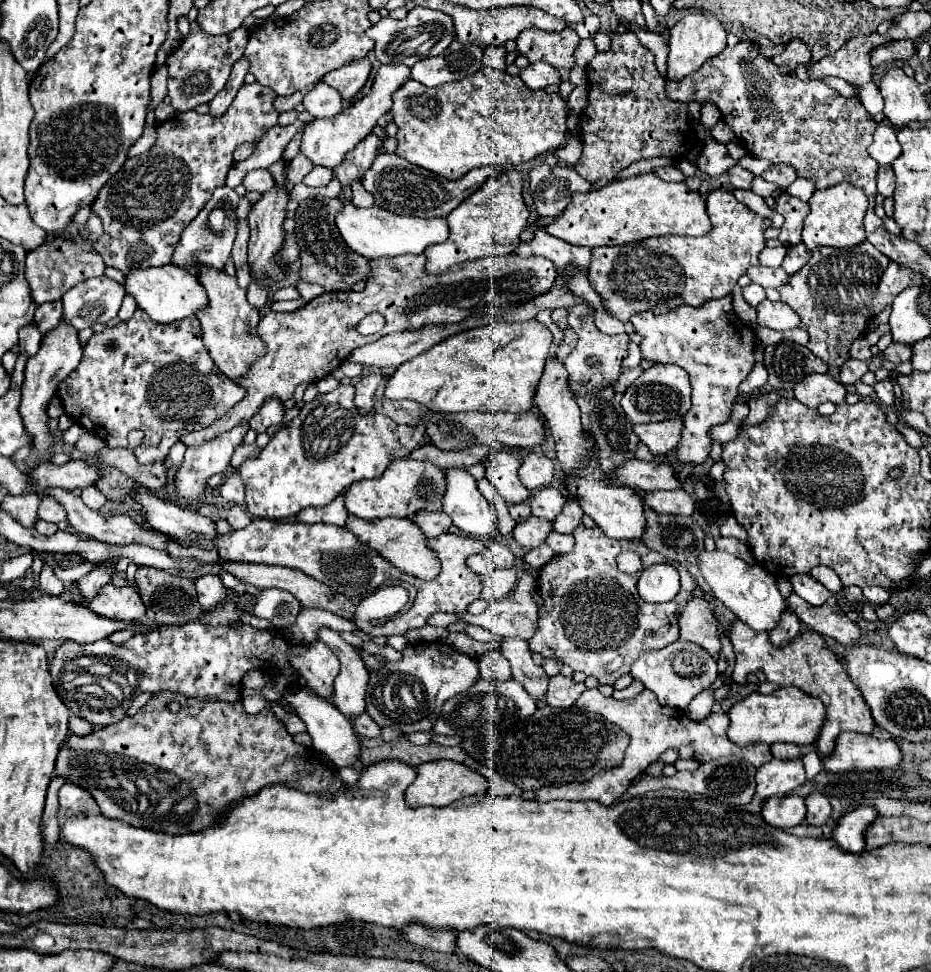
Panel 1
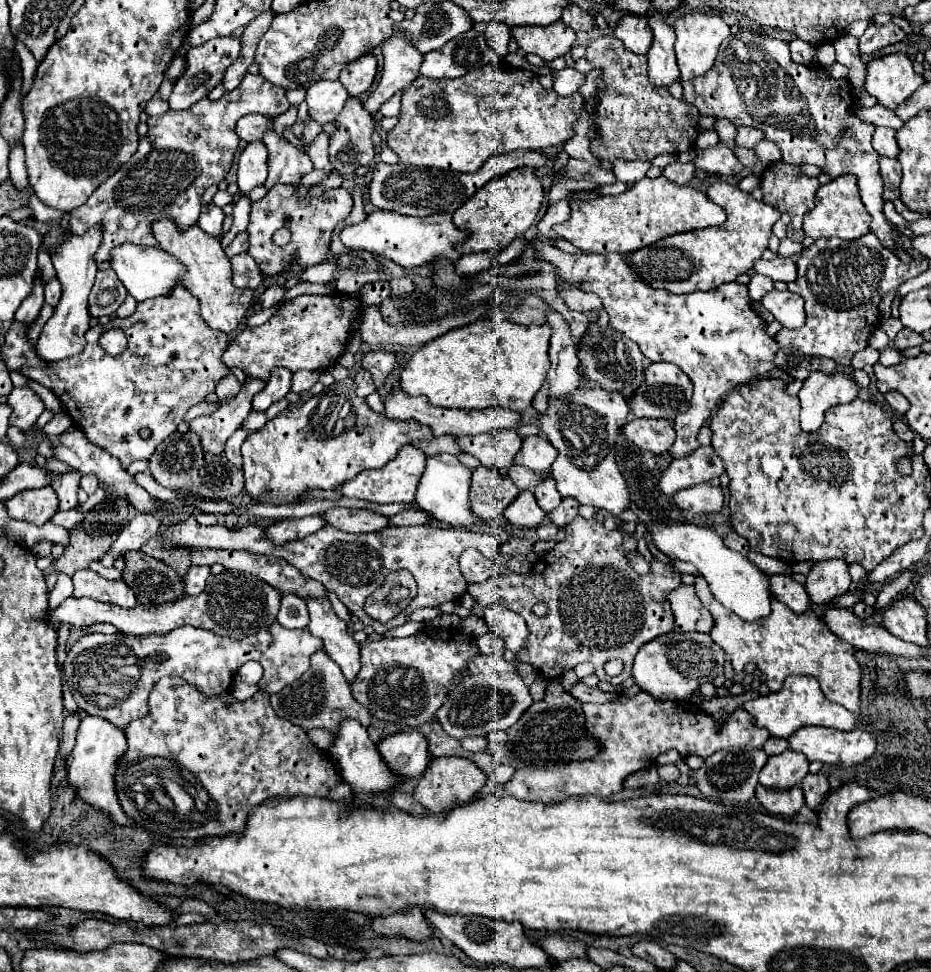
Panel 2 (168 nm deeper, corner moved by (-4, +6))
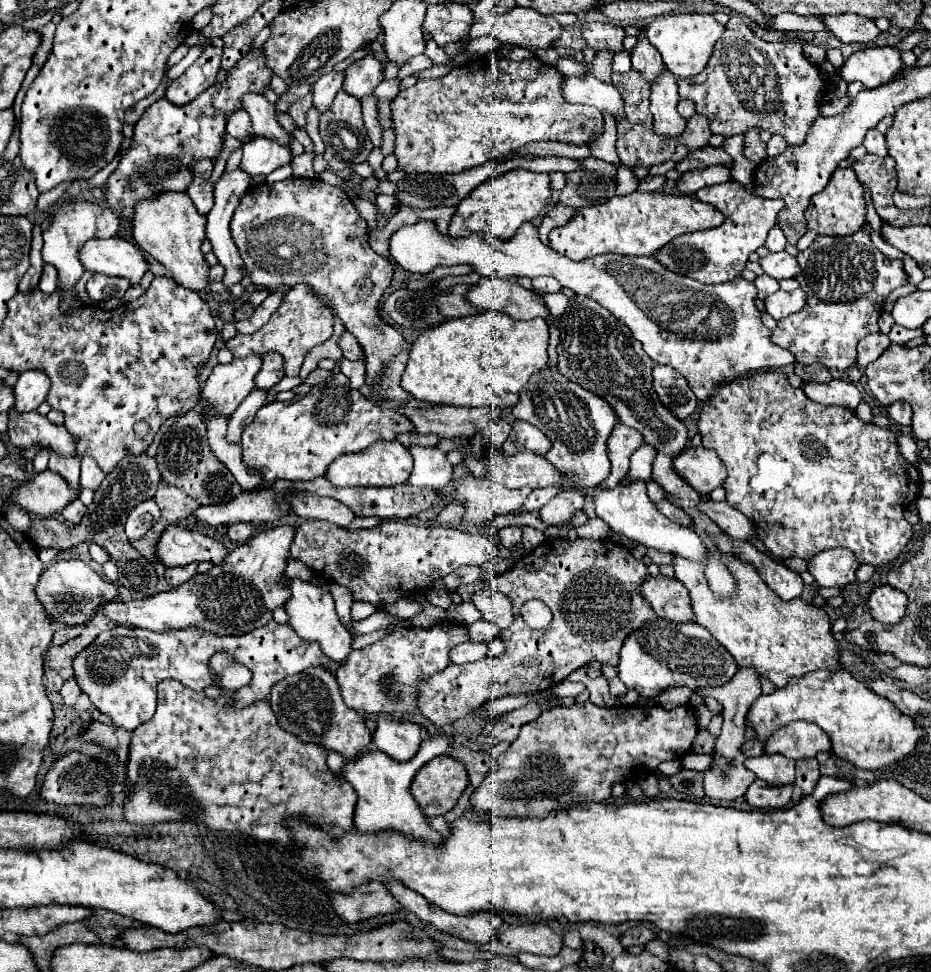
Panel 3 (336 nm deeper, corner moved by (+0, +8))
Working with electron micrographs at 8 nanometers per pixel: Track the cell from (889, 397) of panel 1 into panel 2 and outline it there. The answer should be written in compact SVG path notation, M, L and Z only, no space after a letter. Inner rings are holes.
M893 390L893 392L889 392L889 394L885 394L885 400L889 402L889 406L893 406L899 414L905 414L907 412L907 406L909 406L909 402L903 398L903 394L899 394L897 390Z

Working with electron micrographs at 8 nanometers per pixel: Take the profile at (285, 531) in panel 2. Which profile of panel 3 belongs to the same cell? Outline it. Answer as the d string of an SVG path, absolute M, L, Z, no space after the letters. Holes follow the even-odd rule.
M279 526L253 536L247 544L237 546L221 564L215 564L209 572L197 574L187 584L157 592L143 600L107 602L101 610L115 622L131 628L145 628L153 632L199 628L215 636L241 636L255 628L265 626L273 618L273 610L281 608L289 600L289 588L285 580L285 566L289 546L293 542L295 528Z

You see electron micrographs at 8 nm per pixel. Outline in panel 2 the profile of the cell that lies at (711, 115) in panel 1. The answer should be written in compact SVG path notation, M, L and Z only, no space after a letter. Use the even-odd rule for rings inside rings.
M715 118L715 130L721 138L721 142L729 148L733 148L733 140L735 140L735 134L737 134L737 126L729 120L729 118Z

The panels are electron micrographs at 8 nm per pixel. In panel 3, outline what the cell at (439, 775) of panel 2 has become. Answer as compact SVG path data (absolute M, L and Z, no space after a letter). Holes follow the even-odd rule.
M439 756L415 774L411 794L425 816L443 816L457 804L467 784L465 764L453 756Z

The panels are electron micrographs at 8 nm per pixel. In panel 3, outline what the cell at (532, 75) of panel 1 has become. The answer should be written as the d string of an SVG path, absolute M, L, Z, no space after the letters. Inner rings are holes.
M589 74L585 78L569 76L563 86L563 94L567 96L567 100L571 104L595 106L597 110L611 114L615 120L623 118L623 114L625 114L623 96L619 94L619 90L613 84L601 82Z

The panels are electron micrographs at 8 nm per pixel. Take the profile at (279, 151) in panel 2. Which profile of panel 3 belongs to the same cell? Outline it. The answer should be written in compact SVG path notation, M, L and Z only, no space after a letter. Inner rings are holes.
M249 92L241 96L241 106L249 112L257 136L271 136L273 140L283 140L283 144L291 142L287 132L275 120L275 104L271 104L263 94Z

